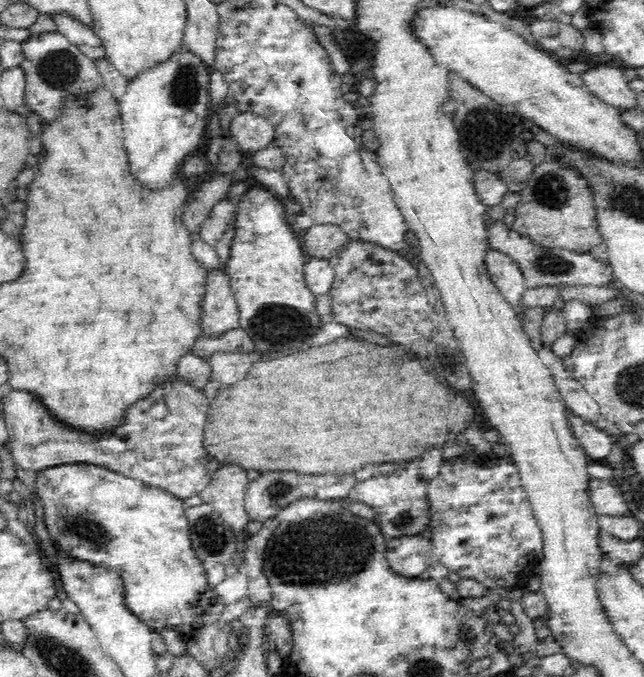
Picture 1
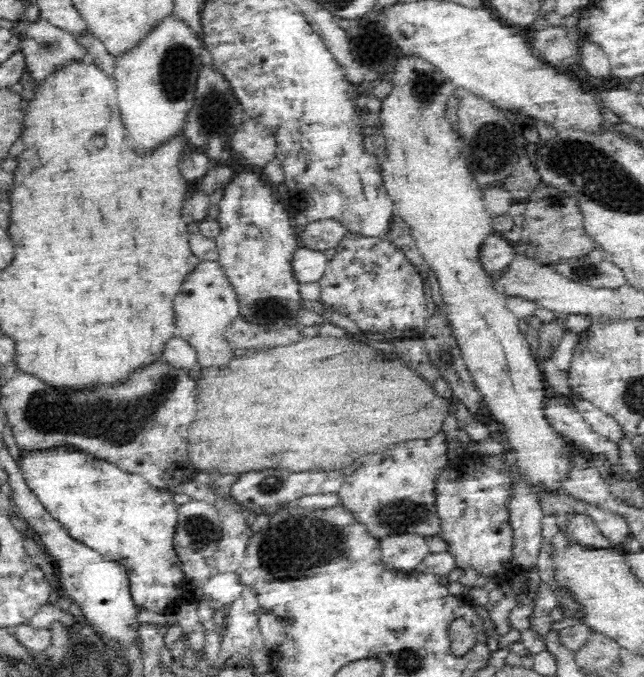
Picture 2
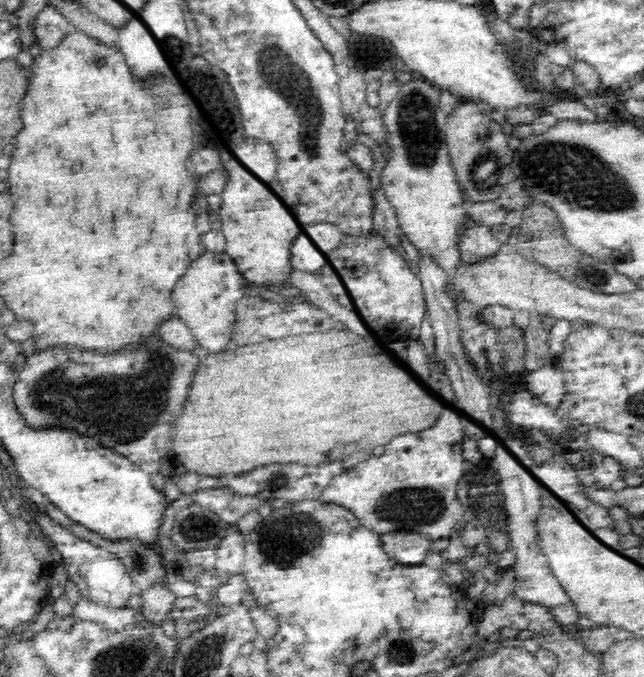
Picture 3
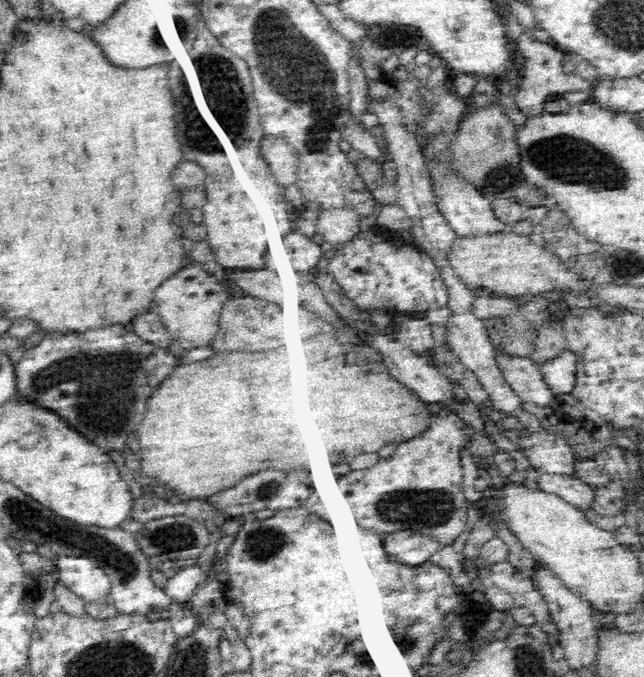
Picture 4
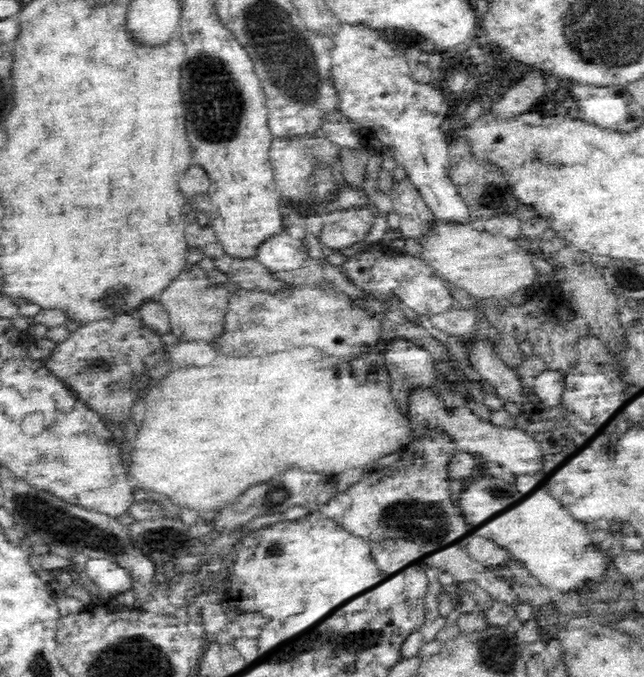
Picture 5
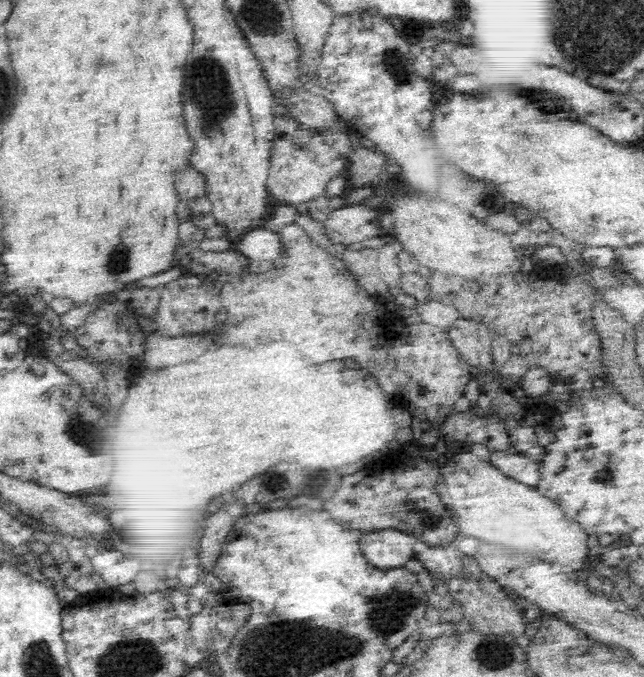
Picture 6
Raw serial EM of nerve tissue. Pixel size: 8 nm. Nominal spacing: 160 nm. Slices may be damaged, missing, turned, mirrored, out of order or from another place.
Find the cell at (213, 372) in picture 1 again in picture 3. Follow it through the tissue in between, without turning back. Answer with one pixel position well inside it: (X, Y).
(206, 296)

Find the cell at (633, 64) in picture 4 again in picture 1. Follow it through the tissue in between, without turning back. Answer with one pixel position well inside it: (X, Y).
(633, 34)

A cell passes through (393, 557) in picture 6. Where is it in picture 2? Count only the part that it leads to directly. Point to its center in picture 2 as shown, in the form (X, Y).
(405, 552)

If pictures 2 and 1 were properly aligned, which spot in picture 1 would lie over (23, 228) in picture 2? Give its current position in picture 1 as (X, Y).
(28, 233)

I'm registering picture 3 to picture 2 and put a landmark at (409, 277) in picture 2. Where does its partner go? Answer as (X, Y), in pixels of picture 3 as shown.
(402, 284)

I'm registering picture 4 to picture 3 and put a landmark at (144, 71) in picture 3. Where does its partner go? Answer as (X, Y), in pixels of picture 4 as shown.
(124, 84)

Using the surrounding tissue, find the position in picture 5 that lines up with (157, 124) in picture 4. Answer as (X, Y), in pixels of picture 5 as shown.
(166, 122)

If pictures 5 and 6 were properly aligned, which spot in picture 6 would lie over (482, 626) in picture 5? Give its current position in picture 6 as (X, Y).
(487, 633)

